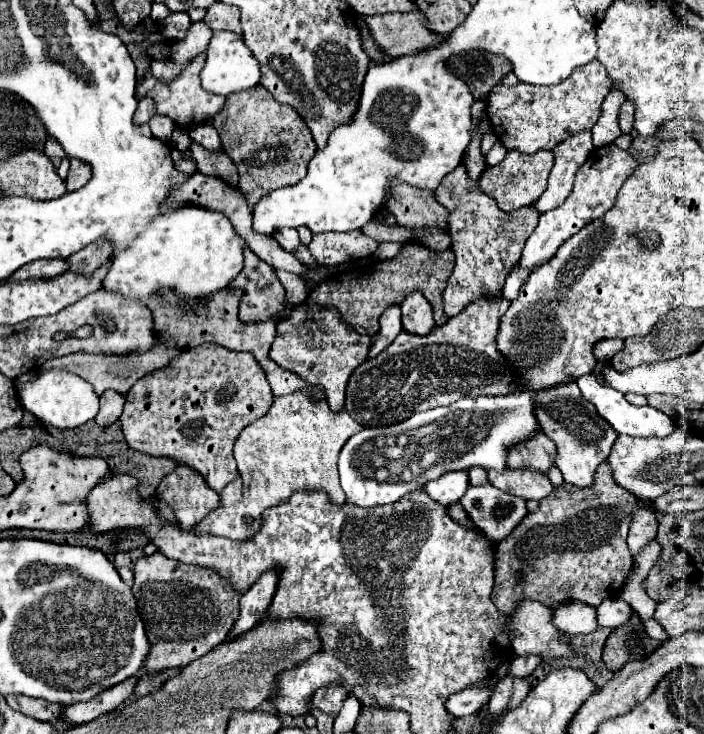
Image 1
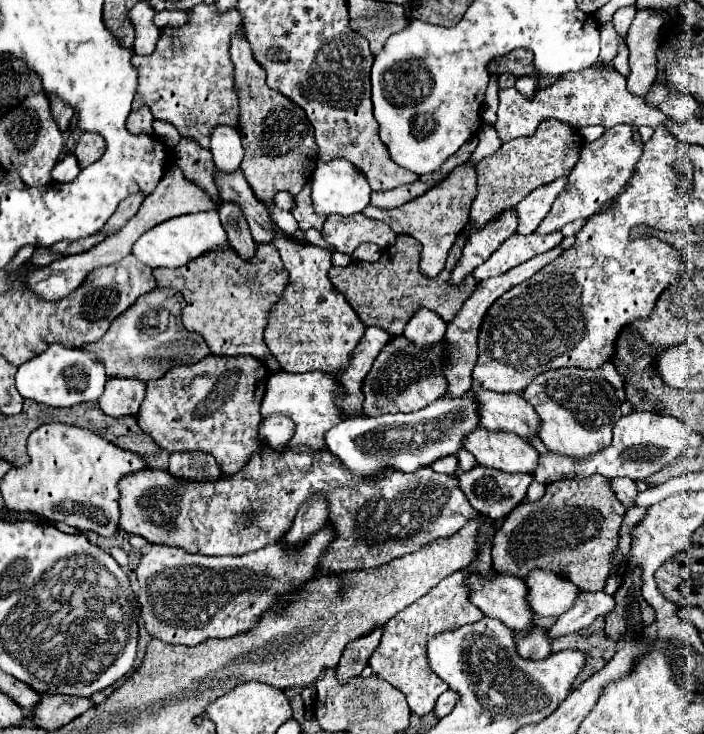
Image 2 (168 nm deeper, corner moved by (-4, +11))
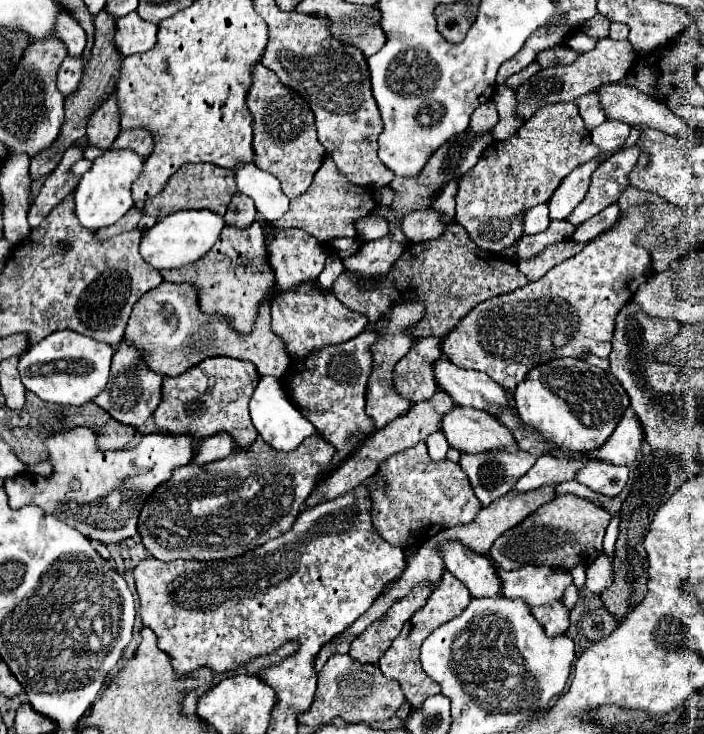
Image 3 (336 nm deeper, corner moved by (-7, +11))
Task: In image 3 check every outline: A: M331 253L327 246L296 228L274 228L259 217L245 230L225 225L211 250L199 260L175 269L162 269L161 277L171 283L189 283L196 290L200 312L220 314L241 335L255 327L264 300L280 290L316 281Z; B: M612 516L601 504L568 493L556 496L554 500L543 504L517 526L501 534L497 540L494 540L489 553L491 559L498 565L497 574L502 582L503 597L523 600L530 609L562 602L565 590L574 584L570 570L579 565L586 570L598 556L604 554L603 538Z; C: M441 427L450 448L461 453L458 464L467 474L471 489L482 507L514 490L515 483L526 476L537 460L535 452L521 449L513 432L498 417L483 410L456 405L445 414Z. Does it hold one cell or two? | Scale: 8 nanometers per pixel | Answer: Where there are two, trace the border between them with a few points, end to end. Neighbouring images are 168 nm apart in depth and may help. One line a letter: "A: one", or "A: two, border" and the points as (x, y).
A: two, border (261, 220), (260, 225), (264, 246), (274, 271), (278, 288)
B: two, border (498, 567), (512, 570), (532, 564), (556, 567), (569, 571)
C: two, border (521, 450), (513, 452), (489, 450), (478, 453), (463, 451), (461, 453)

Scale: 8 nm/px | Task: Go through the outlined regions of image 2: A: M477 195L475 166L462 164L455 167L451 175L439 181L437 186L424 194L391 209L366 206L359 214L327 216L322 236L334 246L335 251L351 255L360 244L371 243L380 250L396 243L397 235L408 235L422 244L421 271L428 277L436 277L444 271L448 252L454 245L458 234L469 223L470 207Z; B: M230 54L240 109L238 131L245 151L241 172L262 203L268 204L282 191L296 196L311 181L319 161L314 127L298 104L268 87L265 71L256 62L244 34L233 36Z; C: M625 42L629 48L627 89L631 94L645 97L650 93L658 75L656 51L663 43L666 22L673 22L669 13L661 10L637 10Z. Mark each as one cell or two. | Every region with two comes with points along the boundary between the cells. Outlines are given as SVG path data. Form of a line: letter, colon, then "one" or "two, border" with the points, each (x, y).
A: two, border (360, 213), (383, 221), (397, 234)
B: one
C: one

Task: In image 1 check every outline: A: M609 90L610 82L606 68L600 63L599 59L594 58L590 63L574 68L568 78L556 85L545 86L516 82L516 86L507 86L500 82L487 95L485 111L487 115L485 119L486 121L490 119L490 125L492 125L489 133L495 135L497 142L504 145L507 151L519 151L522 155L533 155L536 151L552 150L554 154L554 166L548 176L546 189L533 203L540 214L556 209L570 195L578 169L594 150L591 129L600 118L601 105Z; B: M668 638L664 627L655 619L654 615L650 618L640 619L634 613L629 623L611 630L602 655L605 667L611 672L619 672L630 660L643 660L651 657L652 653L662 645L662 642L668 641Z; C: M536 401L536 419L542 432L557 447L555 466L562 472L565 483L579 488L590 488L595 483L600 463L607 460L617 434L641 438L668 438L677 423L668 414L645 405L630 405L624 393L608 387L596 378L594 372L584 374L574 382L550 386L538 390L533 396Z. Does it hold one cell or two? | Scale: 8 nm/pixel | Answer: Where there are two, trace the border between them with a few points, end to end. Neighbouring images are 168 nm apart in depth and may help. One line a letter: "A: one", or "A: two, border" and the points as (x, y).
A: two, border (590, 130), (582, 129), (558, 142), (551, 149)
B: two, border (640, 619), (640, 624), (645, 631), (661, 642)
C: two, border (575, 380), (581, 394), (592, 404), (595, 411), (609, 424), (616, 434)

